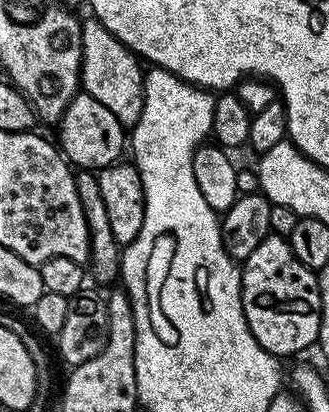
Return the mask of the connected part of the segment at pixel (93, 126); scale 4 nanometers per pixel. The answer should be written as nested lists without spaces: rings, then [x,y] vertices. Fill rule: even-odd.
[[[79,91],[69,100],[61,120],[56,126],[56,144],[70,166],[81,171],[100,171],[122,160],[121,152],[127,149],[127,129],[115,119],[112,111],[107,111],[99,99],[91,94]]]

